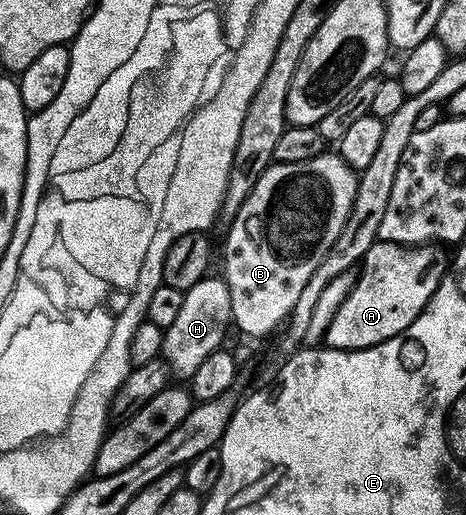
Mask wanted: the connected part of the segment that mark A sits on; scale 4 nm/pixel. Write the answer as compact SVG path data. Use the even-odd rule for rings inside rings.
M377 239L370 251L362 258L363 269L359 272L356 286L341 303L333 321L323 336L323 344L334 349L365 349L374 347L399 333L407 334L410 323L426 307L434 291L442 283L450 255L440 243L401 243L398 241L381 241Z

